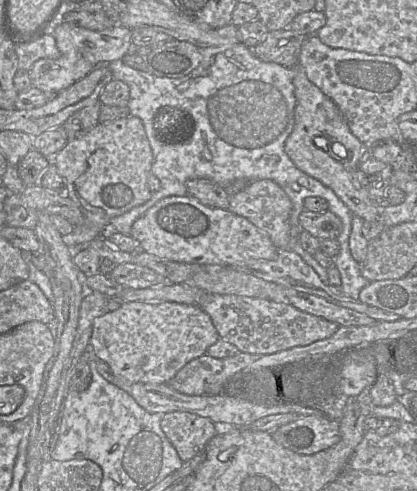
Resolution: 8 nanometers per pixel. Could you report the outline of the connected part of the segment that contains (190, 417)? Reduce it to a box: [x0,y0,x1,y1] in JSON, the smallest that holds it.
[161,411,218,462]

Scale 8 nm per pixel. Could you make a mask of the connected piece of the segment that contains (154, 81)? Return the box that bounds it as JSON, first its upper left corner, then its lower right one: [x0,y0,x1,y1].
[101,43,370,299]

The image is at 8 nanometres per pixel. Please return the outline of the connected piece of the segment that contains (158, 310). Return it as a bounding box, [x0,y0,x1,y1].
[90,301,219,384]

